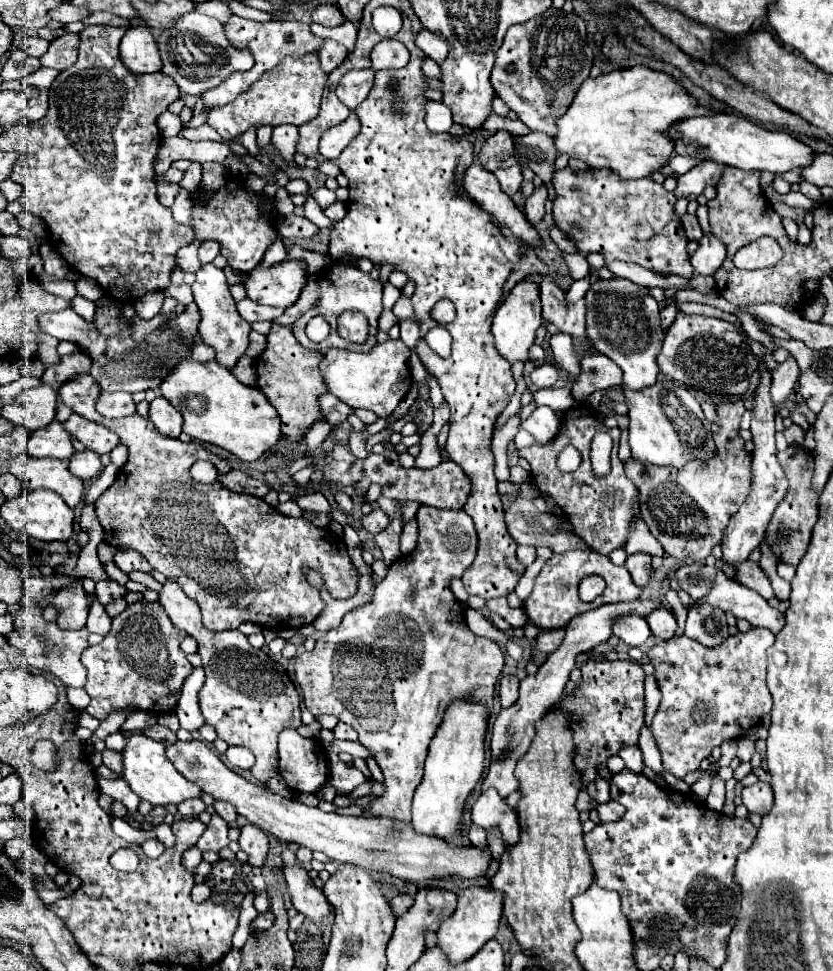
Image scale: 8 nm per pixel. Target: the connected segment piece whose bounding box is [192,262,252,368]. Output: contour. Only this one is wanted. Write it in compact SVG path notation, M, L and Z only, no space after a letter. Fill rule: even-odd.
M212 262L210 264L202 264L200 270L196 272L196 282L192 284L192 292L194 292L194 302L200 308L200 324L198 324L198 332L204 340L204 344L210 344L216 350L216 360L226 366L232 368L236 364L236 360L244 354L244 350L248 348L248 332L252 330L248 322L244 322L244 318L236 312L234 306L234 298L230 296L228 290L228 282L224 276L224 270L216 268Z

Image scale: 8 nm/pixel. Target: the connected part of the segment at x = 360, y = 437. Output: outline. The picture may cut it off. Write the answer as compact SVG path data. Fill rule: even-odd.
M378 418L374 424L366 426L366 428L360 430L360 432L350 430L350 432L348 432L348 446L350 446L352 454L358 456L358 458L364 458L364 456L368 454L368 452L366 452L366 442L368 442L368 438L370 438L372 434L380 432L384 426L388 426L388 420L390 420L390 418Z

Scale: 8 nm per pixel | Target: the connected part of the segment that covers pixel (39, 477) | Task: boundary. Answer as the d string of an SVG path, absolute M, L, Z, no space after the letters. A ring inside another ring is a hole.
M28 454L16 456L8 470L20 480L26 490L54 490L58 492L70 508L76 508L82 500L84 486L82 480L72 476L66 462L54 458L34 458Z

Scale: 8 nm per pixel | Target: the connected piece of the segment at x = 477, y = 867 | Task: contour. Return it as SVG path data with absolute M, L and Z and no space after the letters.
M176 740L172 746L166 748L166 756L184 778L198 784L206 794L214 796L216 800L228 800L230 804L234 804L238 814L248 818L250 824L256 824L264 832L278 836L282 842L294 842L298 846L324 852L332 860L350 862L370 870L374 868L378 872L388 872L402 880L428 880L444 876L478 878L484 876L488 868L488 850L480 850L476 846L450 848L444 840L438 840L434 836L420 836L414 832L410 824L396 824L392 820L340 816L336 812L326 814L320 808L308 808L298 800L284 798L278 792L266 788L264 784L248 782L236 770L228 768L220 760L216 750L202 740Z

